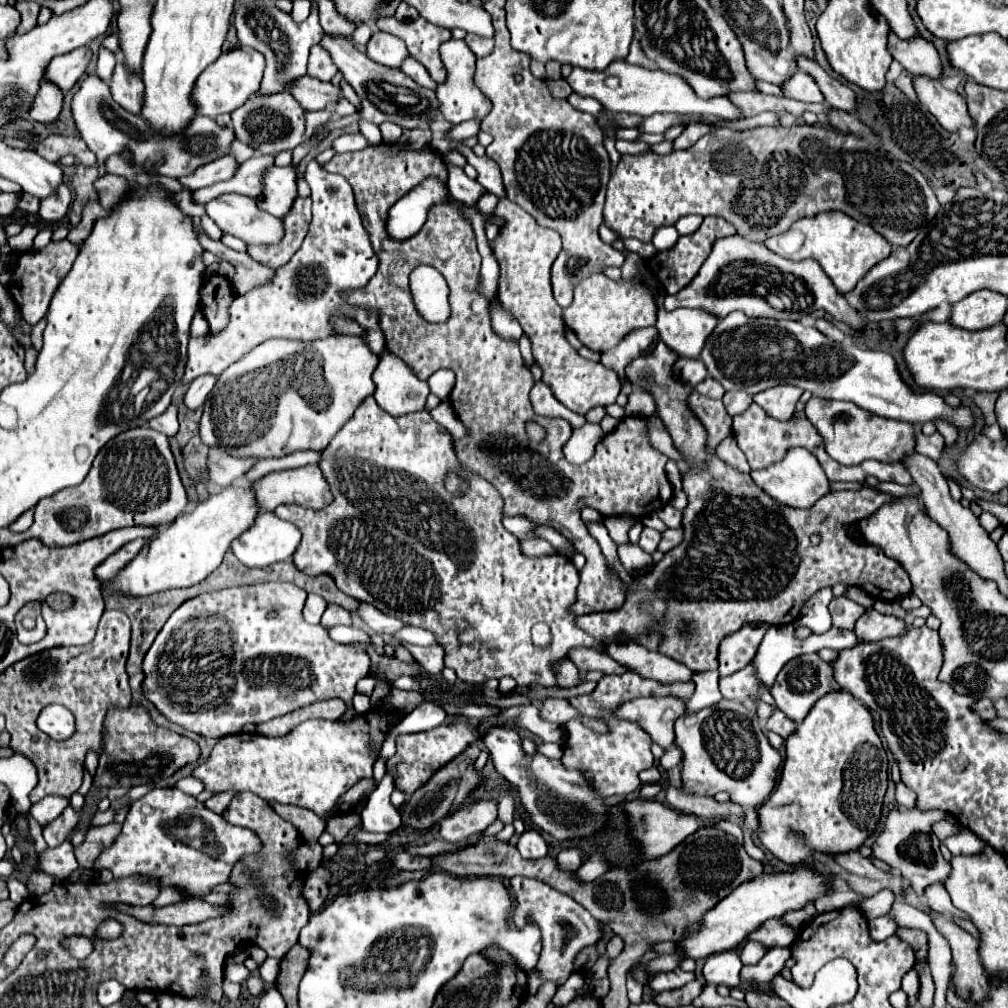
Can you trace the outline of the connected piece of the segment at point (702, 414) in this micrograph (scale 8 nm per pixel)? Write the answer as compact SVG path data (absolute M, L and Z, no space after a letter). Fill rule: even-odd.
M691 389L691 393L689 393L687 399L689 399L687 401L689 409L695 413L695 417L703 423L703 427L707 431L705 451L713 455L715 449L717 449L717 445L731 431L731 427L729 427L729 415L725 413L725 407L723 407L723 403L719 399L703 397L695 389Z

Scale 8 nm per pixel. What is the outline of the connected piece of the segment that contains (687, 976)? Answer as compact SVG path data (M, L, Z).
M675 969L675 971L669 971L669 973L659 973L655 975L651 981L649 981L649 987L655 991L655 993L661 993L661 991L671 991L671 989L679 989L683 985L687 985L689 981L695 979L695 973L687 973L683 969Z

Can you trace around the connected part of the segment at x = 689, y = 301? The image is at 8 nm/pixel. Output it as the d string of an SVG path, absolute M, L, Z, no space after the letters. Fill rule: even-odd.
M739 235L715 241L711 255L705 259L697 277L681 289L677 295L667 295L665 309L673 311L679 307L703 309L715 317L725 317L731 311L743 311L749 317L773 317L773 319L801 319L815 309L825 309L839 321L849 323L855 329L863 327L859 313L849 301L837 291L833 281L825 275L821 265L813 259L789 261L769 251L763 243L747 241ZM767 295L779 295L785 299L785 309L777 311L767 303Z

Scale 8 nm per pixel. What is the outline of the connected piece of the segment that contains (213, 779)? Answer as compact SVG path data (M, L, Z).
M393 687L389 697L391 711L365 713L353 717L353 721L327 721L309 719L297 725L285 737L265 737L257 733L235 733L217 741L211 757L193 769L193 775L205 781L205 789L219 791L251 791L265 801L291 803L315 811L319 817L329 817L339 797L361 779L373 777L375 753L373 747L381 747L393 713L401 707L411 711L423 701L415 691L401 691Z

